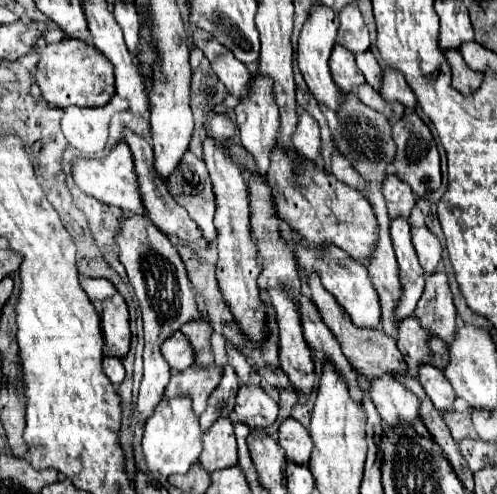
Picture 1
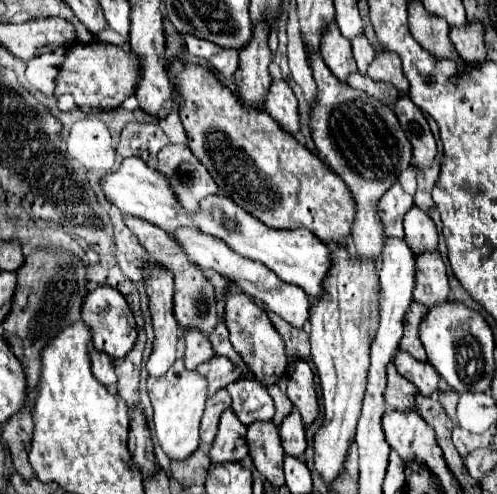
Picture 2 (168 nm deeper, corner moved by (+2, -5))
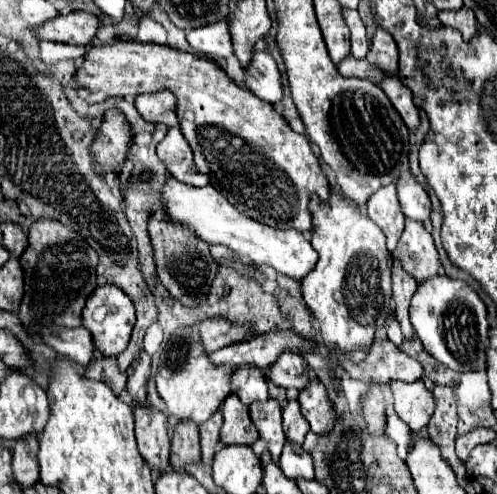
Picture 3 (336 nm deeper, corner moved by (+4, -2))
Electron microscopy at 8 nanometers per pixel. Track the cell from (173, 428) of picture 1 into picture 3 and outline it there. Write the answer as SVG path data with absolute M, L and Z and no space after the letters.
M196 325L178 327L164 345L160 361L162 365L156 371L156 387L160 397L166 401L168 413L178 421L190 419L194 423L200 423L210 419L230 395L230 377L234 369L232 365L214 365L208 361L208 355L202 349L202 341L198 341Z

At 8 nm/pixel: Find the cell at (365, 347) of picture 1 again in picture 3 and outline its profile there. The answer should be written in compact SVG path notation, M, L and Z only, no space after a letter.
M394 381L390 383L390 387L394 393L394 411L398 413L398 417L408 423L412 431L420 431L422 427L426 427L434 413L434 397L426 389L424 381Z

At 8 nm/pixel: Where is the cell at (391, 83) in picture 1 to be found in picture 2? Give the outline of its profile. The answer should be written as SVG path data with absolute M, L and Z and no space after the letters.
M394 52L378 54L368 68L368 76L376 82L390 82L398 88L400 94L408 94L408 80L402 74L400 58Z

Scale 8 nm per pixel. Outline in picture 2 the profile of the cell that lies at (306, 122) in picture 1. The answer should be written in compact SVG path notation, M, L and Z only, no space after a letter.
M272 80L264 110L268 110L268 114L278 122L278 126L290 136L296 136L300 132L298 100L286 80Z

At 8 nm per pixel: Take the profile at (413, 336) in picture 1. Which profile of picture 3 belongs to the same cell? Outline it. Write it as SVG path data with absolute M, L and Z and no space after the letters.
M394 259L394 269L392 269L392 287L394 287L394 311L396 311L396 319L402 325L402 333L406 339L414 337L414 329L410 325L408 319L408 307L410 307L410 299L418 287L418 283L414 281L414 277L410 277L410 273L406 273L402 269L402 263L398 259Z

